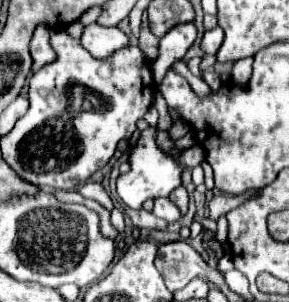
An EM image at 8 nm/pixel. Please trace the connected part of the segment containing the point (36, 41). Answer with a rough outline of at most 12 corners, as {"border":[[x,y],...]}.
{"border":[[37,26],[31,38],[33,70],[55,60],[49,28]]}

